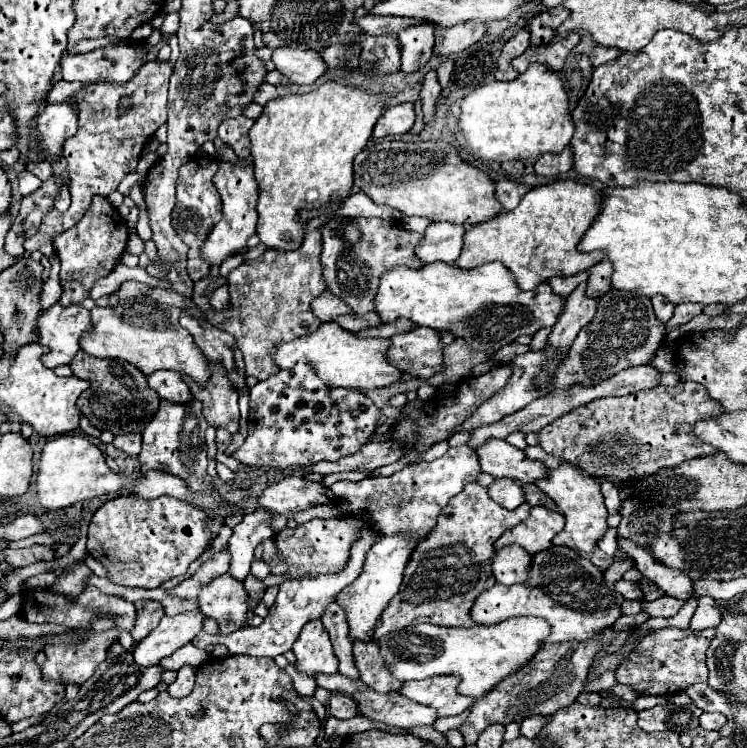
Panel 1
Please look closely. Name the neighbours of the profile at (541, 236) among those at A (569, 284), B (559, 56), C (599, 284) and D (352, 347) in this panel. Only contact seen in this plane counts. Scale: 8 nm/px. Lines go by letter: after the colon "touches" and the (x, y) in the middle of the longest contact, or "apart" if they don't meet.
A: touches (568, 275)
B: apart
C: touches (597, 263)
D: apart

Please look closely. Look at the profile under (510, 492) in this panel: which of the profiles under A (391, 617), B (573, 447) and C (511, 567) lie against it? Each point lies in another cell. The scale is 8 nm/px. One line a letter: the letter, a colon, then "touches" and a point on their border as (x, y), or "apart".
A: touches (499, 503)
B: apart
C: apart

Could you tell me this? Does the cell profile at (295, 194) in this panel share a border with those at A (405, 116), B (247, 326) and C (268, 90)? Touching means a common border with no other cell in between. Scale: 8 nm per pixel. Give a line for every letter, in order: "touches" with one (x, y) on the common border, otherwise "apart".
A: touches (375, 124)
B: touches (289, 250)
C: touches (271, 99)

